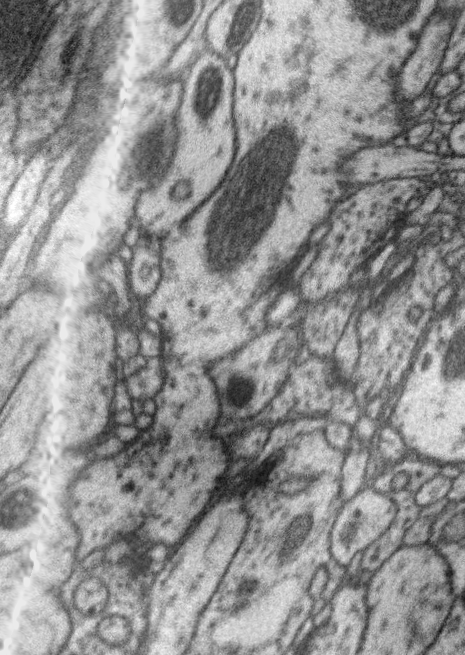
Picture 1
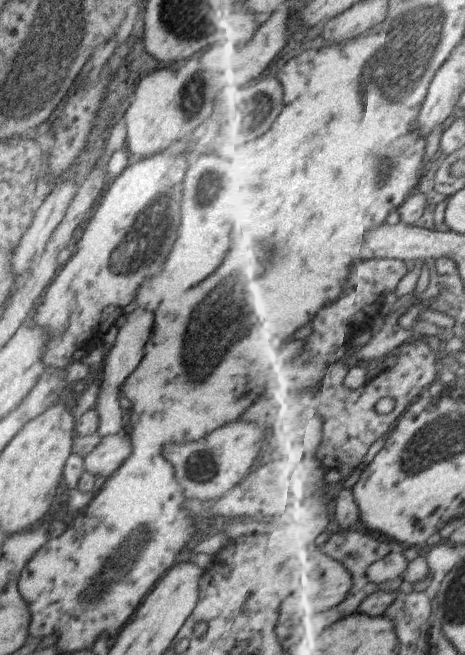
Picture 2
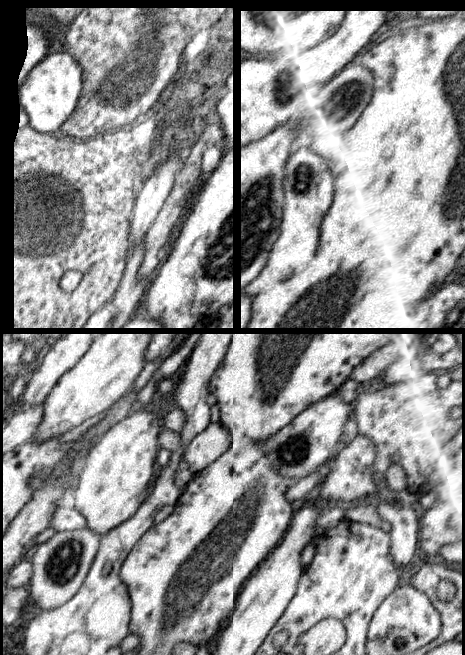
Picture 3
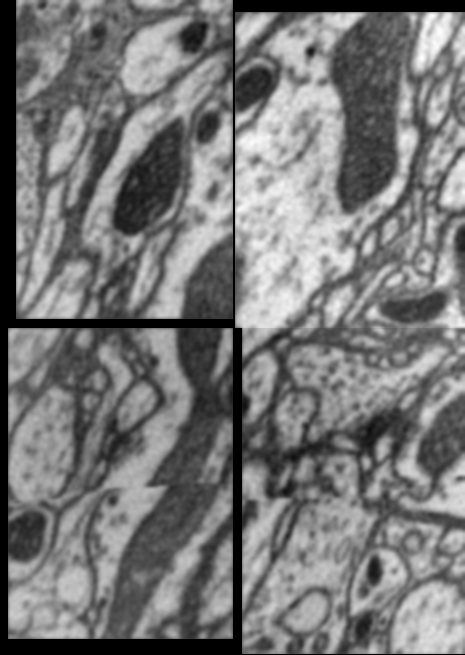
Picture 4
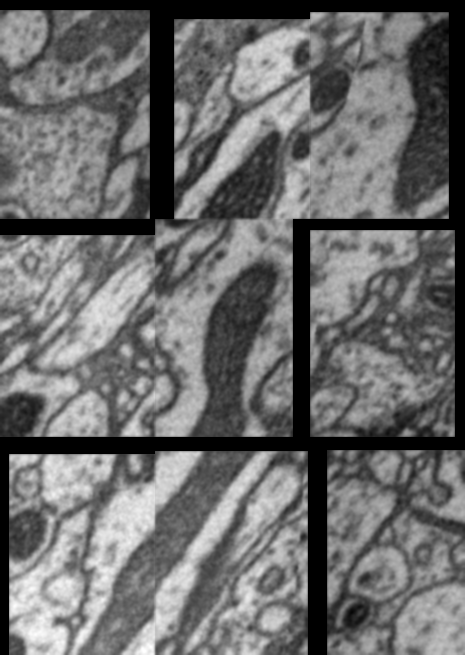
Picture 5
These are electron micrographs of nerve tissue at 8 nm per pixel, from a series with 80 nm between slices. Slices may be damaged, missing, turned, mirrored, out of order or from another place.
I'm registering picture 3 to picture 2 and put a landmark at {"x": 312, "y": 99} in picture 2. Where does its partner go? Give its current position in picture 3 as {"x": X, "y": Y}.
{"x": 398, "y": 89}

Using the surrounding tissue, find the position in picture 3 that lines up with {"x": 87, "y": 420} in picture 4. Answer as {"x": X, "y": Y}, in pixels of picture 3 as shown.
{"x": 161, "y": 452}

